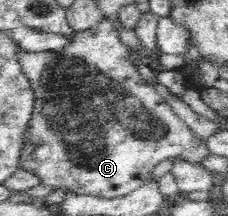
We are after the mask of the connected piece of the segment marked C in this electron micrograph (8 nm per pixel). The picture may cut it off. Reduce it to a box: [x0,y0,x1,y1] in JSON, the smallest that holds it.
[16,18,211,199]

